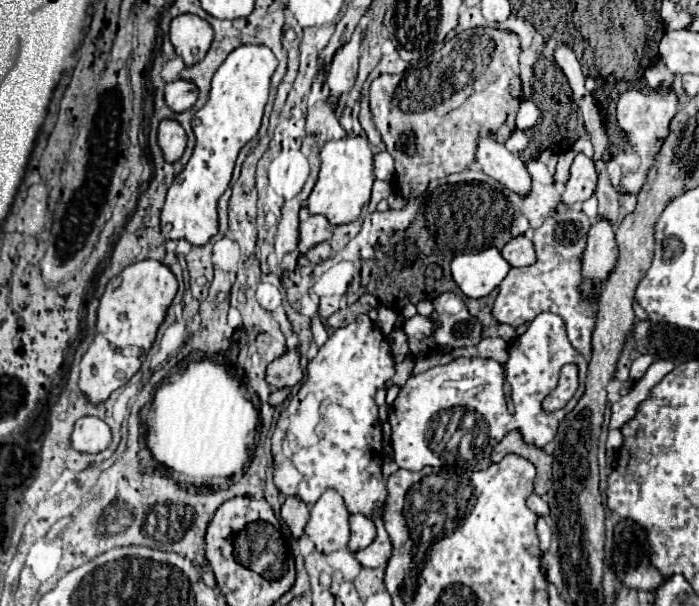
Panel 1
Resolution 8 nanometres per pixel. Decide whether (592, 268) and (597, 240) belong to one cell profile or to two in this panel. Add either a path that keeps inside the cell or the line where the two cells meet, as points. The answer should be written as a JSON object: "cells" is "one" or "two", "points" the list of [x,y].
{"cells":"one","points":[[596,263]]}

